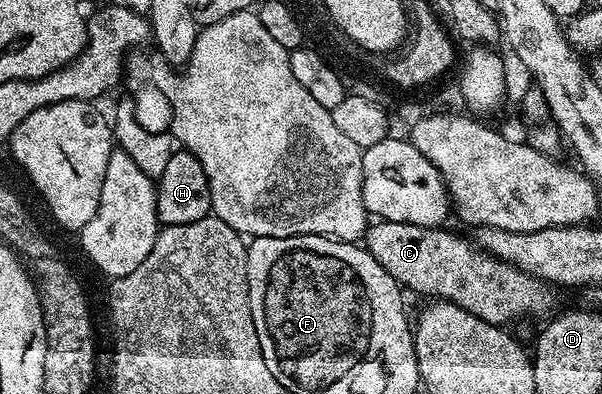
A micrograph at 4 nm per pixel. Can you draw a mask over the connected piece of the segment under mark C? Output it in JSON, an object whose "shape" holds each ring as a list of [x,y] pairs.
{"shape":[[[378,219],[365,232],[363,247],[369,251],[371,258],[395,278],[402,289],[422,292],[429,298],[440,298],[450,304],[458,304],[463,310],[475,314],[475,318],[483,318],[483,322],[498,326],[508,325],[508,320],[517,320],[529,311],[541,312],[549,304],[549,296],[542,285],[526,272],[522,272],[516,264],[509,264],[506,260],[495,258],[489,252],[478,250],[472,243],[464,244],[453,232],[444,232],[444,227],[424,228],[418,224],[407,222],[391,222]]]}

